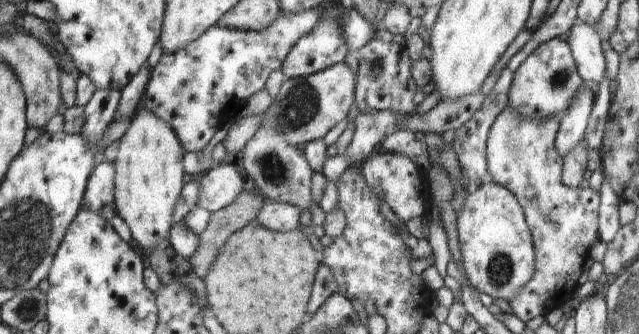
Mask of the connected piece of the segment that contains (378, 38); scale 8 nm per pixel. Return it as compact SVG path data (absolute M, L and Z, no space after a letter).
M385 28L373 32L372 38L358 51L358 72L355 76L355 103L360 113L388 109L395 113L416 114L412 101L420 91L411 75L413 60L408 54L404 36L395 35Z

